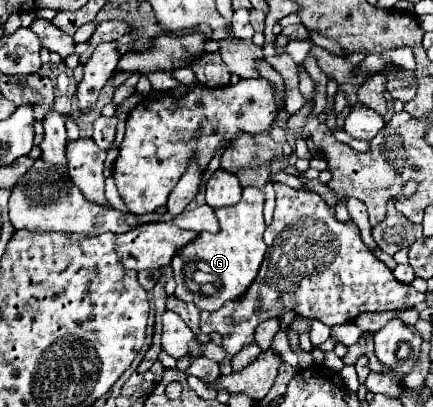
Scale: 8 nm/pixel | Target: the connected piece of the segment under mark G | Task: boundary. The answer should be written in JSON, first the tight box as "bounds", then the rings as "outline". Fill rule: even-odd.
{"bounds":[171,186,265,310],"outline":[[[247,186],[243,188],[241,200],[235,206],[215,208],[215,216],[219,220],[219,232],[199,232],[197,238],[187,242],[179,252],[175,252],[171,266],[177,282],[175,296],[183,302],[193,302],[199,310],[215,310],[221,308],[229,300],[237,300],[257,276],[259,264],[265,256],[265,220],[263,220],[265,194],[259,188]],[[213,284],[217,288],[215,294],[203,294],[201,286]]]}

